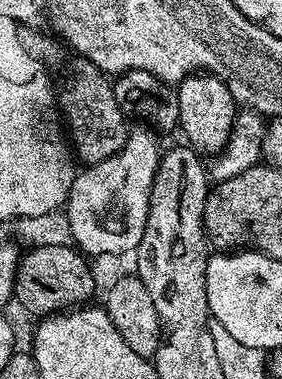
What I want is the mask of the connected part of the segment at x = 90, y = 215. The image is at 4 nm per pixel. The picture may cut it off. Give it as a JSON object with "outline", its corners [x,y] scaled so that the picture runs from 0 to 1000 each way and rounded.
{"outline":[[[472,338],[422,404],[362,427],[305,435],[301,451],[262,467],[223,562],[245,583],[255,646],[291,673],[482,662],[493,633],[507,633],[543,467],[574,404],[574,388],[557,388],[557,364],[535,346]]]}

